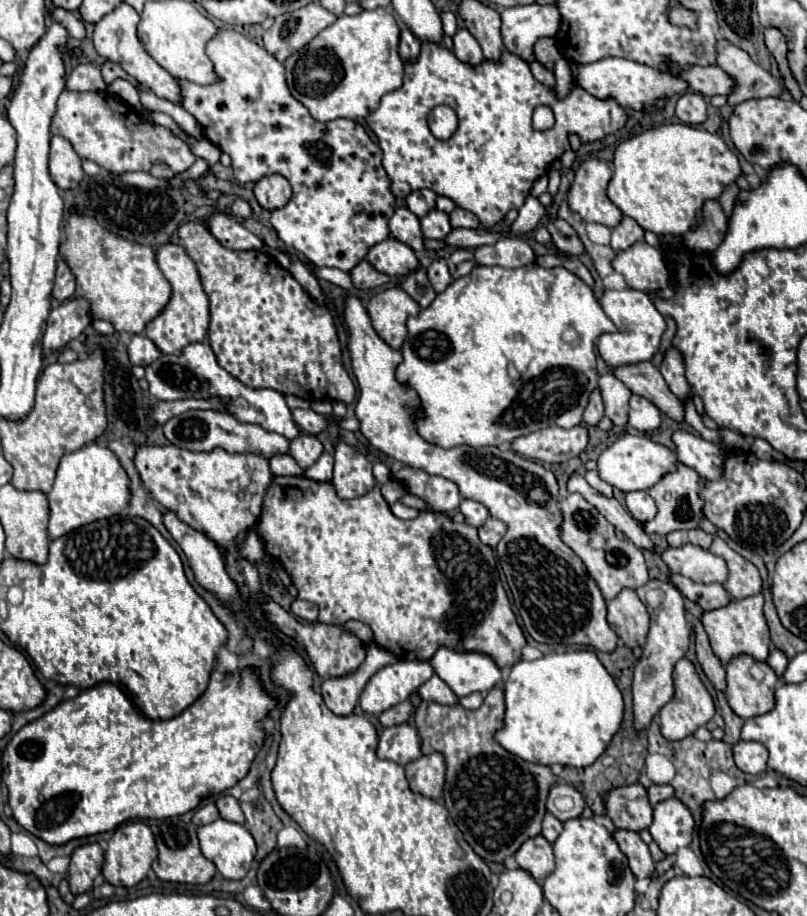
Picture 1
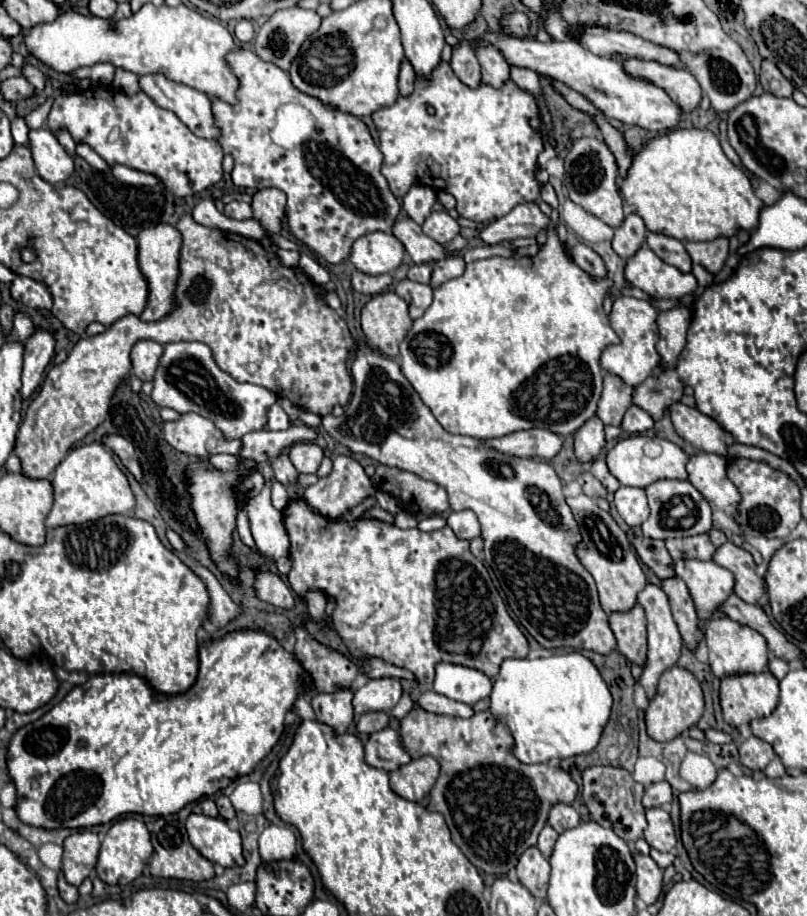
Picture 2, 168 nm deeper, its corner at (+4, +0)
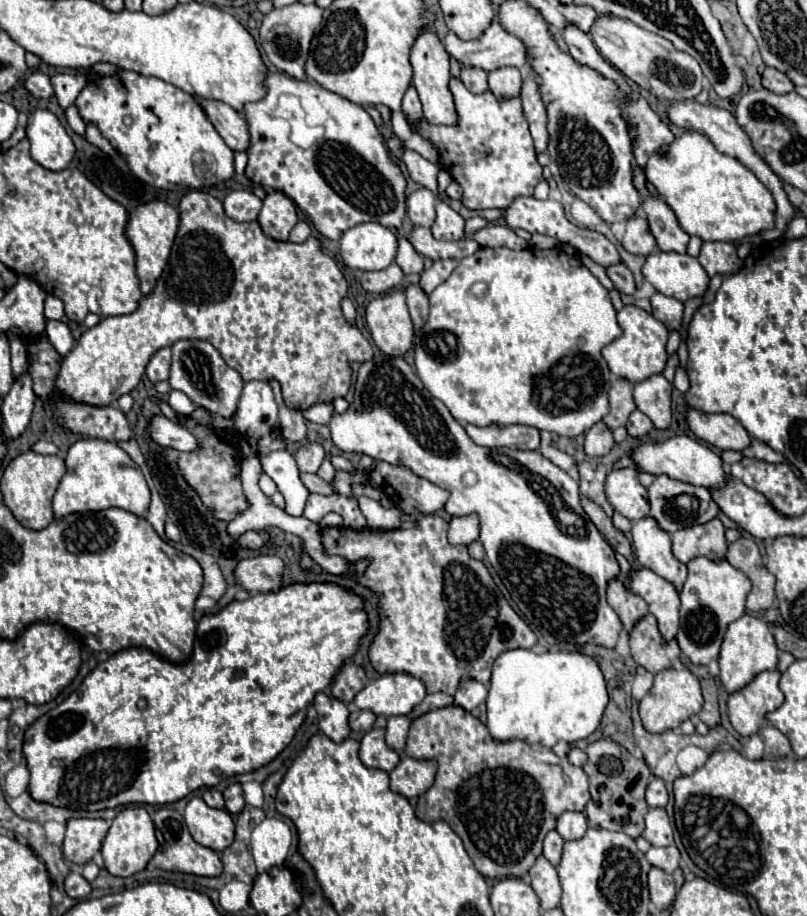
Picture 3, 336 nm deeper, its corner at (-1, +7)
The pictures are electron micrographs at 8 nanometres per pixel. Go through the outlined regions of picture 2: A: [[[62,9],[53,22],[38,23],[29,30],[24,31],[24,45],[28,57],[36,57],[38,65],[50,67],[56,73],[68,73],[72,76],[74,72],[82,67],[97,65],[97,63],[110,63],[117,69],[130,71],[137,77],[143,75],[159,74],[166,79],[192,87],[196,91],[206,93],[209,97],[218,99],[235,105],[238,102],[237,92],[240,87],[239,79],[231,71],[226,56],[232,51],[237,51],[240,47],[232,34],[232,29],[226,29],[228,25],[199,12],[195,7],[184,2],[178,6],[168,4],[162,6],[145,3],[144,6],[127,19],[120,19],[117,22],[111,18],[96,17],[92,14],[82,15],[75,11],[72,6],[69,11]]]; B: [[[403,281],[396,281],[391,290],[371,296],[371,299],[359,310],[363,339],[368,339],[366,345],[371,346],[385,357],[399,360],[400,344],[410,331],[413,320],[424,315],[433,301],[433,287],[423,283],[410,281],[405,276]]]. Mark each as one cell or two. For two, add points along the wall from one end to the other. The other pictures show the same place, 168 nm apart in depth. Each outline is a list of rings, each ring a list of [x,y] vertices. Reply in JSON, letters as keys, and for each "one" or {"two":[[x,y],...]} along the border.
{"A":"one","B":{"two":[[391,289],[407,304],[408,316],[412,320]]}}

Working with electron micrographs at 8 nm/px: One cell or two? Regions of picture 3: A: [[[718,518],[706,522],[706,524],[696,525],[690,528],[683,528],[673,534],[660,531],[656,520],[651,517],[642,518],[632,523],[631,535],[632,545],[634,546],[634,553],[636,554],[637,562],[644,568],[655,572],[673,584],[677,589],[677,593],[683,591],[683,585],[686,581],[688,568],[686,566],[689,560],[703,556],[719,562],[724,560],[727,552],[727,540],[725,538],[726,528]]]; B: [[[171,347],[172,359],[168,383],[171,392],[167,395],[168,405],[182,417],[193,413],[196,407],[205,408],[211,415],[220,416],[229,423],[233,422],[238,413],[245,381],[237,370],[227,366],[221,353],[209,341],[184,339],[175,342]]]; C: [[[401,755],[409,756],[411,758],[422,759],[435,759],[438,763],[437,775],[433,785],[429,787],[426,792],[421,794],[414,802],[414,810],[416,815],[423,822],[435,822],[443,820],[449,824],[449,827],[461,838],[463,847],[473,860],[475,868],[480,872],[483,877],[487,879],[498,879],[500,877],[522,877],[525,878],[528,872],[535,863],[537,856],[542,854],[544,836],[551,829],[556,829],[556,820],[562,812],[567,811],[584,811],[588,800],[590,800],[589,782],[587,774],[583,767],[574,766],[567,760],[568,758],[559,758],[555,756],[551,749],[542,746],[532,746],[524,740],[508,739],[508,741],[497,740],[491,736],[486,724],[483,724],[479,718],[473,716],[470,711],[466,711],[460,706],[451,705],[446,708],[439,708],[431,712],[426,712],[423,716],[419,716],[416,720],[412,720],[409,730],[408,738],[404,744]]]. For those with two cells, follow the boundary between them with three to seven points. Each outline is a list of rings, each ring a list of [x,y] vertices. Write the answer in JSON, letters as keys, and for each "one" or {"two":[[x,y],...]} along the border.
{"A":{"two":[[670,535],[672,553],[685,565]]},"B":{"two":[[171,390],[181,391],[196,406]]},"C":"one"}

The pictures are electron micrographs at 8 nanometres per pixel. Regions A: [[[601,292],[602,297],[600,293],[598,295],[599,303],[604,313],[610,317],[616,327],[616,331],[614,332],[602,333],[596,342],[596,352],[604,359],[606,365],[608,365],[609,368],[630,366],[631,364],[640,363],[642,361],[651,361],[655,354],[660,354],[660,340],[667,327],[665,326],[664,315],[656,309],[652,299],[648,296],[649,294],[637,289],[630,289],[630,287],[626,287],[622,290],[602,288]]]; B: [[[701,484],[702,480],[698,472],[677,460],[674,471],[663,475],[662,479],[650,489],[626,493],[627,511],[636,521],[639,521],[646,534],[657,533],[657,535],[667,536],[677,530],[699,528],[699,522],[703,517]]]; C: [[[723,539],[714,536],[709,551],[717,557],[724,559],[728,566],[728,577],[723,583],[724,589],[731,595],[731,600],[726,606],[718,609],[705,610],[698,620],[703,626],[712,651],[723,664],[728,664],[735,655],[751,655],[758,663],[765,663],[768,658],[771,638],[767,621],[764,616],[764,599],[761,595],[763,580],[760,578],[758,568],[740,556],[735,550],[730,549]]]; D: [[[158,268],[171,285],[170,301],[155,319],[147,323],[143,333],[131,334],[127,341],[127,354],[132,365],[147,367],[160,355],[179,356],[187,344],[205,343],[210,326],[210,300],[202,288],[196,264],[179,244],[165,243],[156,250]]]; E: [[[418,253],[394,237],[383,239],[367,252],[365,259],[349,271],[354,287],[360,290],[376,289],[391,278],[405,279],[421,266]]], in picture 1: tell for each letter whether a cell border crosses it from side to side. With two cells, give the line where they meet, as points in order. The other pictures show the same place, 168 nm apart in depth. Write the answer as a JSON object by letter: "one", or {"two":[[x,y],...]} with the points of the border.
{"A":"one","B":{"two":[[647,489],[649,496],[655,502],[656,511],[650,520],[641,524]]},"C":{"two":[[760,594],[753,594],[743,598],[731,598]]},"D":{"two":[[143,334],[154,343],[162,353]]},"E":{"two":[[365,259],[378,270],[391,277]]}}

